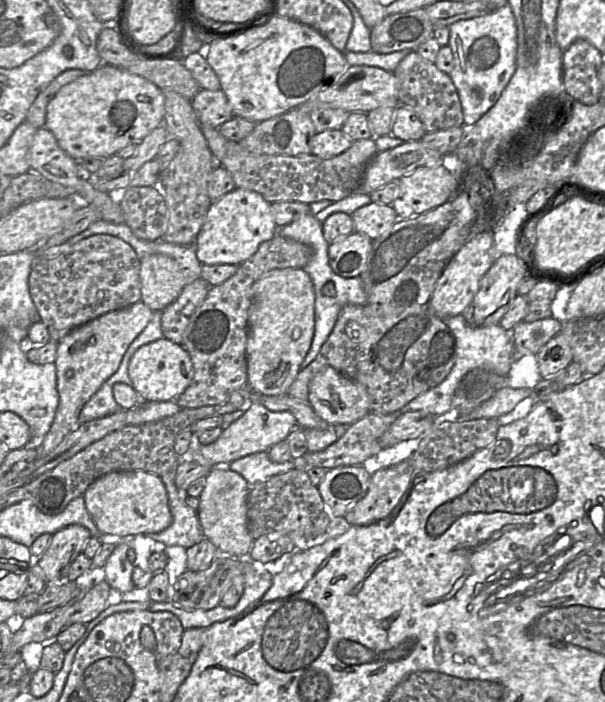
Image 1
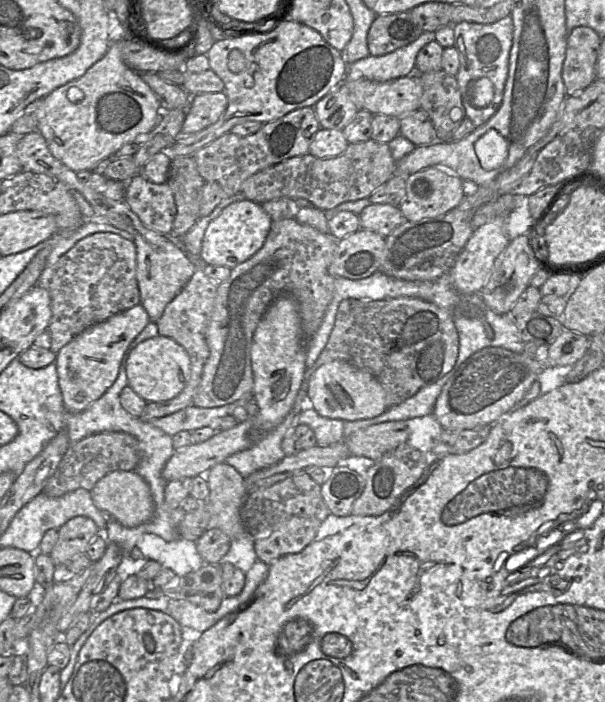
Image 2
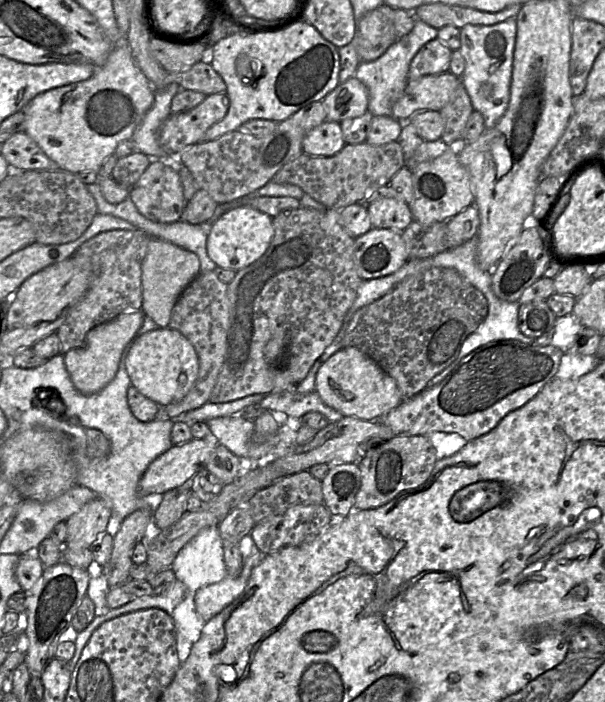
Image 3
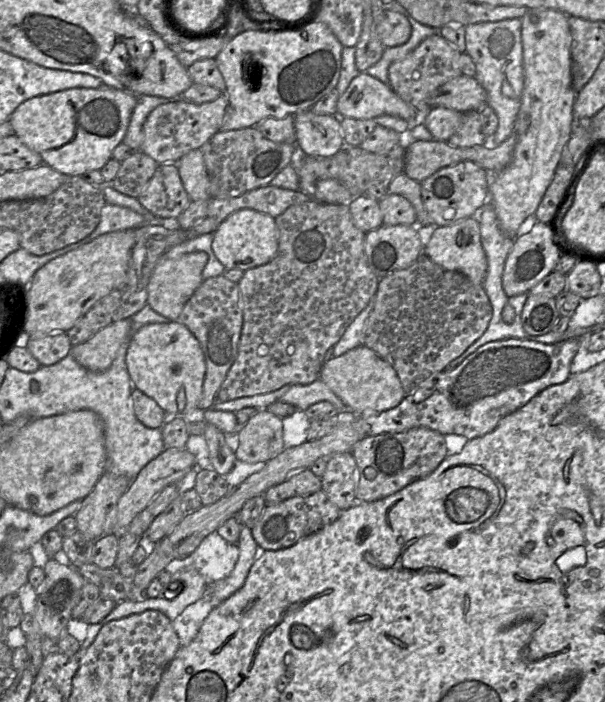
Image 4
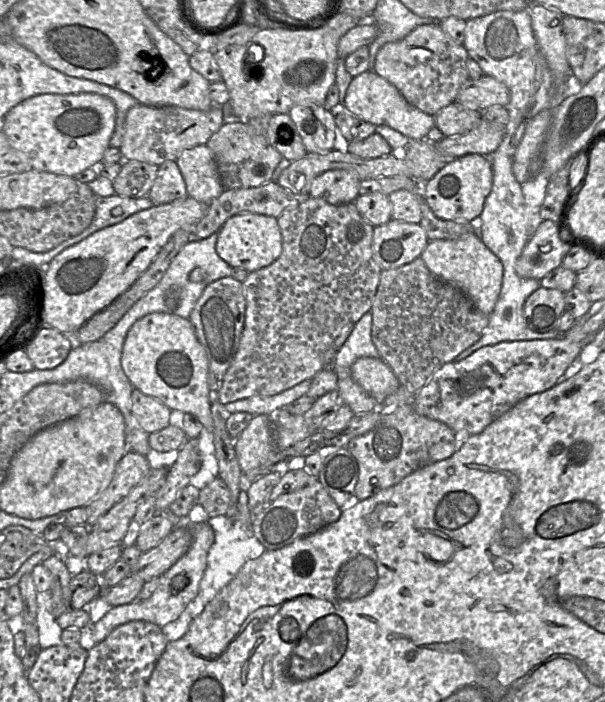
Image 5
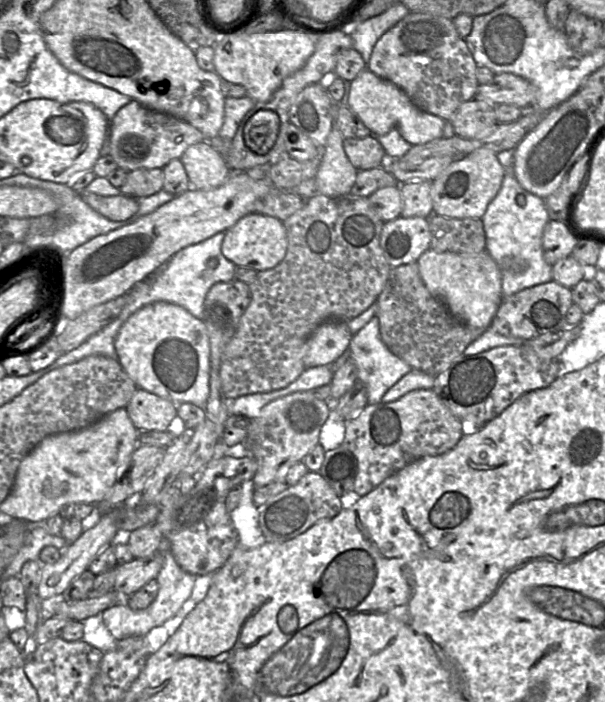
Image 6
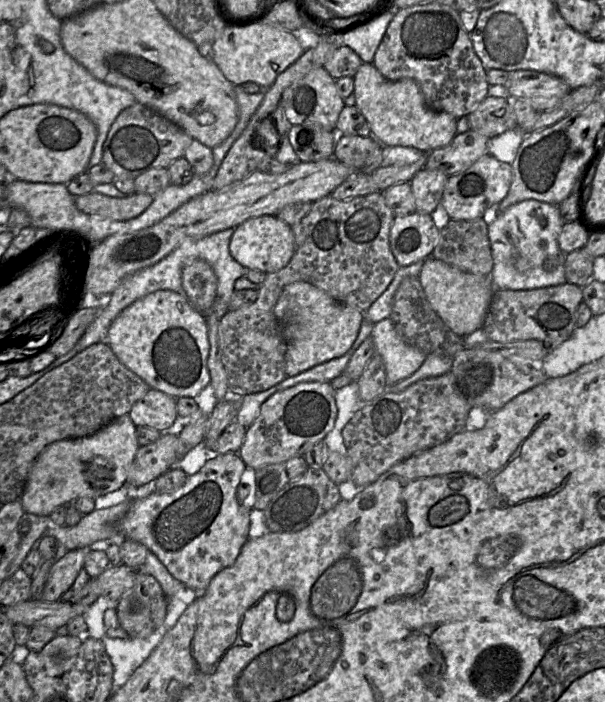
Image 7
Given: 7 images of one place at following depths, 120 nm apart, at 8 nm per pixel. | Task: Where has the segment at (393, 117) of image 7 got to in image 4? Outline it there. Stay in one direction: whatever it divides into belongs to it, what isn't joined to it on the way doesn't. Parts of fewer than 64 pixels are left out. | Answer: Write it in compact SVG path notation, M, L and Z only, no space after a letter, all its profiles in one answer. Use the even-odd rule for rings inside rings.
M361 72L339 96L336 115L354 119L390 115L408 121L414 120L419 113L400 98L389 84Z

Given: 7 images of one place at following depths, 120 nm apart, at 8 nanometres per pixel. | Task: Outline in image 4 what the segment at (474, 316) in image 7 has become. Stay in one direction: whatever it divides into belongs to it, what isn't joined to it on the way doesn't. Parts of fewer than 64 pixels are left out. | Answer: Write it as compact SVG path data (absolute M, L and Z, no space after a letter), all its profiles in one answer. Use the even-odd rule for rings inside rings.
M478 216L460 220L449 226L433 228L423 253L444 269L462 273L475 284L483 284L487 272L487 258L481 244Z

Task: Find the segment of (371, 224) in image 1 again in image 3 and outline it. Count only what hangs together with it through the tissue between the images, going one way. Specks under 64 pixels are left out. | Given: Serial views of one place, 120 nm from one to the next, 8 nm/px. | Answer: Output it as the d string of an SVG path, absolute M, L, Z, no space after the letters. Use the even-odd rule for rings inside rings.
M381 198L367 204L372 228L402 232L413 221L411 209L405 202L394 198Z

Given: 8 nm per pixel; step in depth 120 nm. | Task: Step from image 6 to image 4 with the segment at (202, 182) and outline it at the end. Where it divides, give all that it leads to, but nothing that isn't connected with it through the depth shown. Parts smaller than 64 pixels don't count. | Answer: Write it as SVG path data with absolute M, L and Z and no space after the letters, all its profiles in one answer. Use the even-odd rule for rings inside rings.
M193 149L178 161L168 163L178 168L183 187L191 201L210 200L209 179L200 149Z

